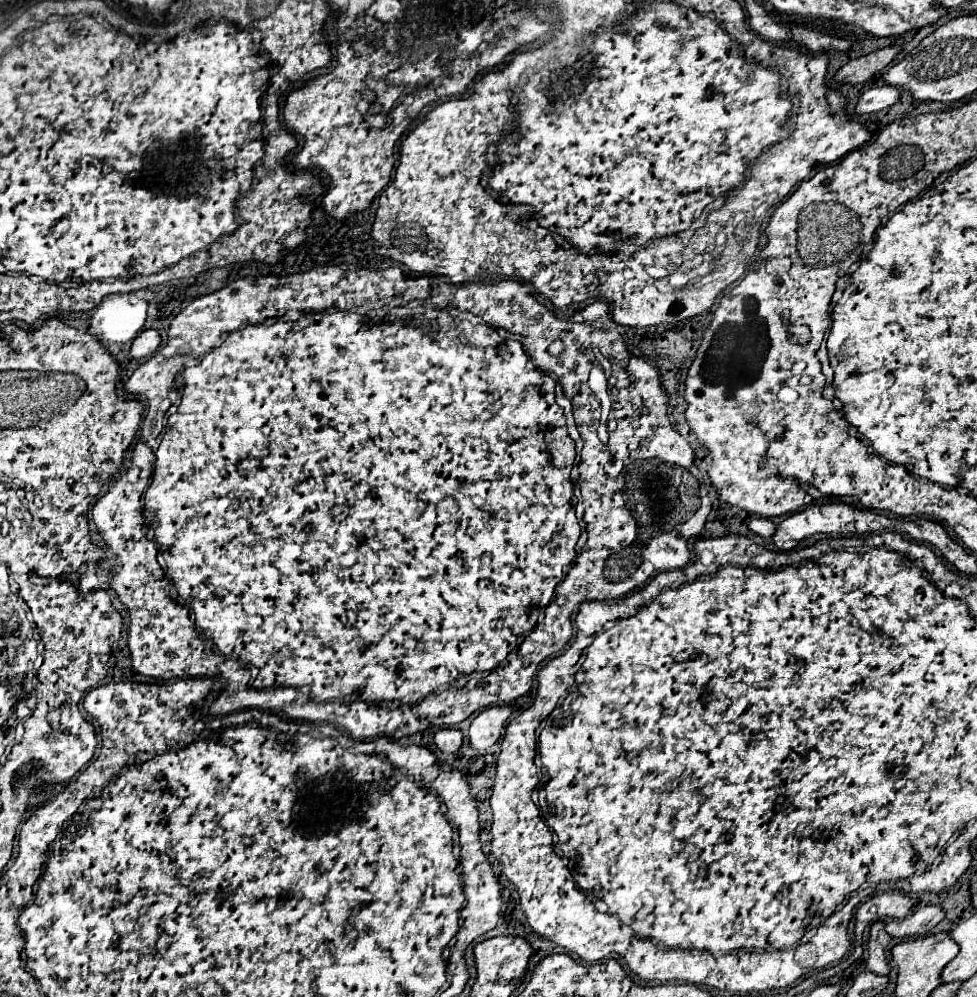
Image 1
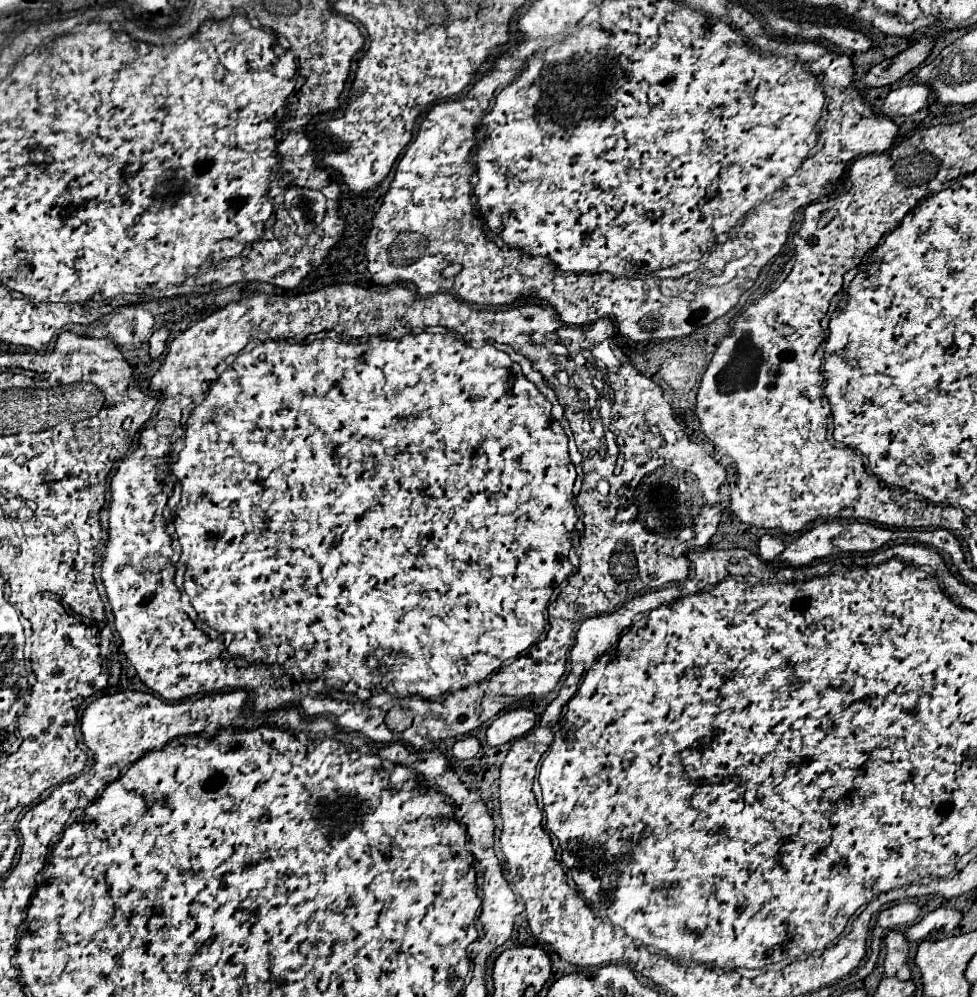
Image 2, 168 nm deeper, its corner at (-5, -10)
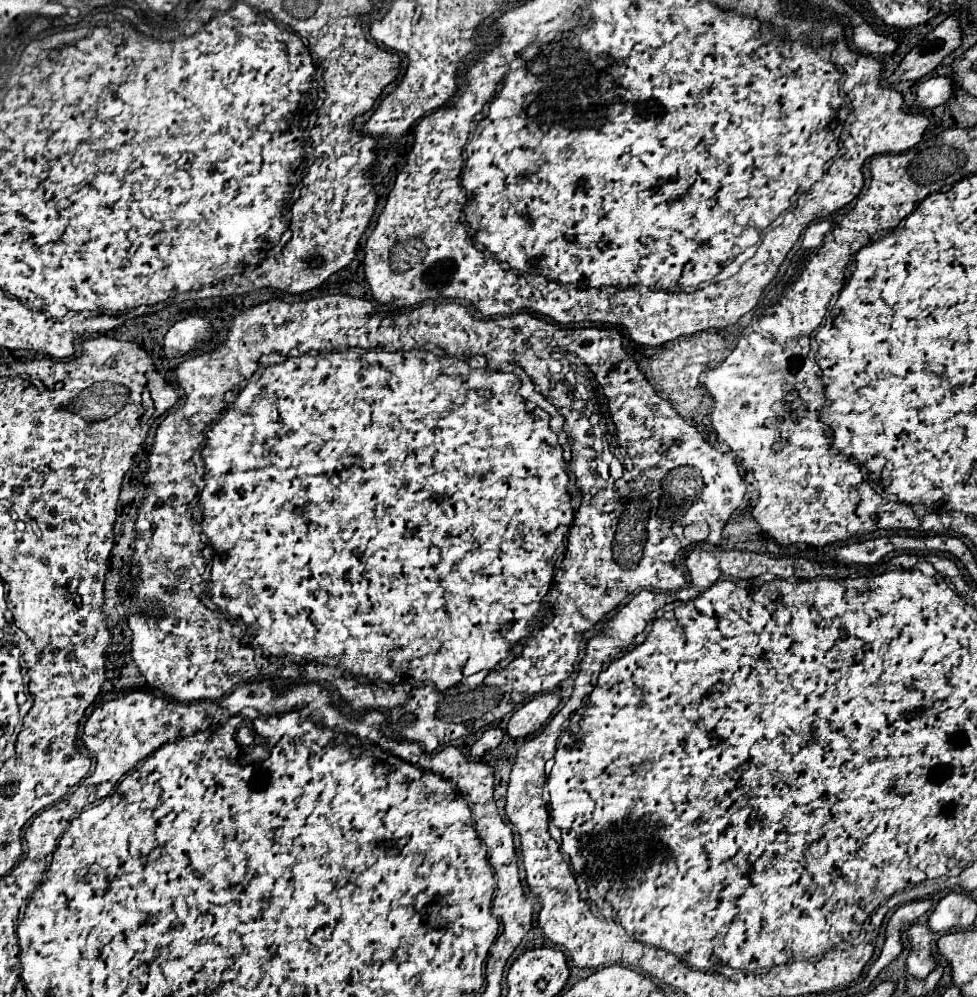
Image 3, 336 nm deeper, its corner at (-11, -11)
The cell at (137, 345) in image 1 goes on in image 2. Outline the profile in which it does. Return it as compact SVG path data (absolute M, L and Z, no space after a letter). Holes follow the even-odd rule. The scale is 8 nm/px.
M157 329L157 331L153 333L153 337L151 337L151 349L149 349L149 353L151 353L153 359L157 359L157 357L163 355L167 337L169 337L169 329Z

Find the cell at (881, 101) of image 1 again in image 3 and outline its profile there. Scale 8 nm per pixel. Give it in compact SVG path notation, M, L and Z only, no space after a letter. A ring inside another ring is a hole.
M927 78L925 82L917 84L915 88L915 102L913 108L919 110L931 110L935 106L941 106L953 92L953 80L951 78Z

